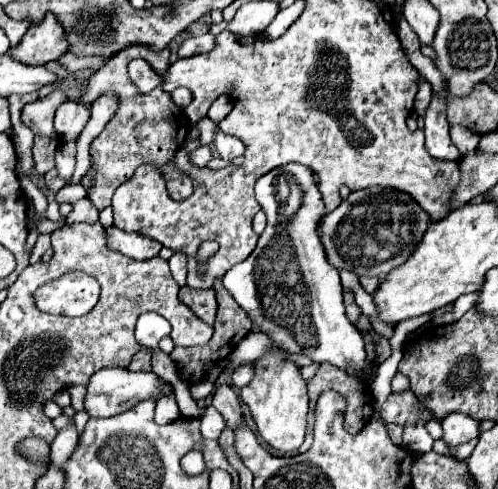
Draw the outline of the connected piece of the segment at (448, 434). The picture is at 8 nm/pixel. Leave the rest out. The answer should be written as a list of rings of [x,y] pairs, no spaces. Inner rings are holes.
[[[450,413],[448,417],[444,417],[442,421],[442,429],[444,429],[444,435],[442,435],[442,441],[454,449],[458,447],[460,443],[466,443],[474,437],[478,437],[478,423],[468,417],[468,415],[462,415],[462,413]]]

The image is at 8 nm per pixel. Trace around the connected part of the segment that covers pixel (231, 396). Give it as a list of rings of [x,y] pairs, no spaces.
[[[218,385],[212,395],[212,405],[222,413],[226,425],[234,429],[242,421],[242,407],[238,395],[230,385]]]

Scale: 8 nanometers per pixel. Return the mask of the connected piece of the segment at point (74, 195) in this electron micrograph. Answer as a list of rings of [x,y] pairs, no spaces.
[[[68,183],[54,195],[54,199],[58,203],[76,203],[76,201],[80,201],[80,197],[86,197],[86,189],[80,183],[78,185]]]

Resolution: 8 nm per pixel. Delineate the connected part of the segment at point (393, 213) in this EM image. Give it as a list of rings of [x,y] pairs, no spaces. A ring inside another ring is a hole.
[[[362,189],[352,191],[334,211],[326,213],[318,225],[320,241],[324,245],[328,263],[340,269],[352,269],[358,277],[376,275],[384,277],[392,269],[404,265],[408,257],[416,251],[416,245],[424,237],[430,225],[428,213],[408,197],[408,193],[400,193],[398,189]],[[400,223],[400,229],[398,229]],[[380,247],[388,247],[392,253],[390,257],[382,257],[372,253]]]

